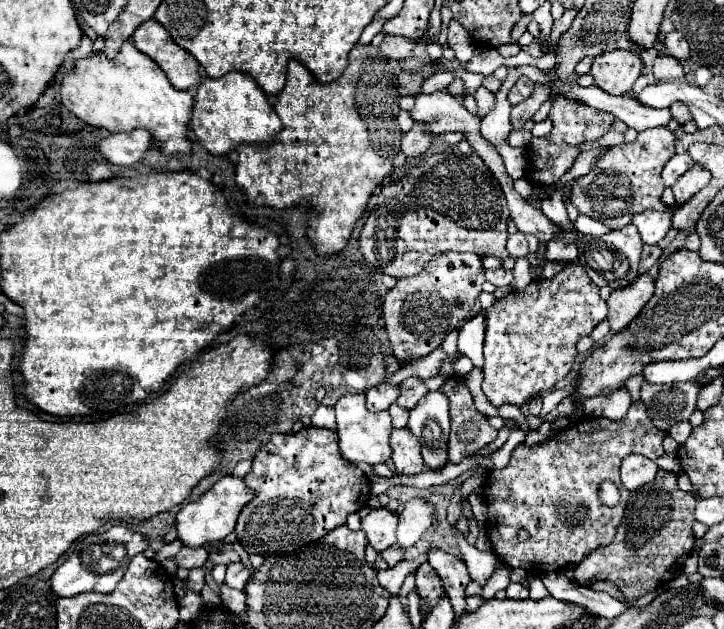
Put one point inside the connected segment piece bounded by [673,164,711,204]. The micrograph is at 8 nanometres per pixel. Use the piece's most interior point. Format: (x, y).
(695, 178)

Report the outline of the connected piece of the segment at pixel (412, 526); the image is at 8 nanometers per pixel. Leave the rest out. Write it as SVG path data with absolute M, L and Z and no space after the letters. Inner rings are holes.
M421 498L411 500L399 512L399 526L397 526L397 546L409 548L413 546L421 534L431 526L433 506Z

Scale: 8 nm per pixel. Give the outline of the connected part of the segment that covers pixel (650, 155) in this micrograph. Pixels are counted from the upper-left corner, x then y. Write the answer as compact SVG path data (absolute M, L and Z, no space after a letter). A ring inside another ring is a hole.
M667 126L643 130L635 142L619 144L605 150L595 162L593 166L595 170L575 180L569 194L569 202L577 206L579 214L599 220L613 230L631 224L631 216L635 216L637 212L651 208L667 210L667 204L663 204L661 200L661 194L665 190L661 180L661 168L673 154L675 154L675 134ZM613 186L623 186L623 198L615 194Z

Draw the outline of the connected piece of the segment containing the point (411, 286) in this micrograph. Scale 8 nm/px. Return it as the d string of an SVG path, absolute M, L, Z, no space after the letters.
M445 252L427 262L427 266L411 278L397 280L397 286L387 292L383 300L385 328L399 360L415 360L431 354L445 336L459 328L467 318L485 282L485 268L481 256Z

